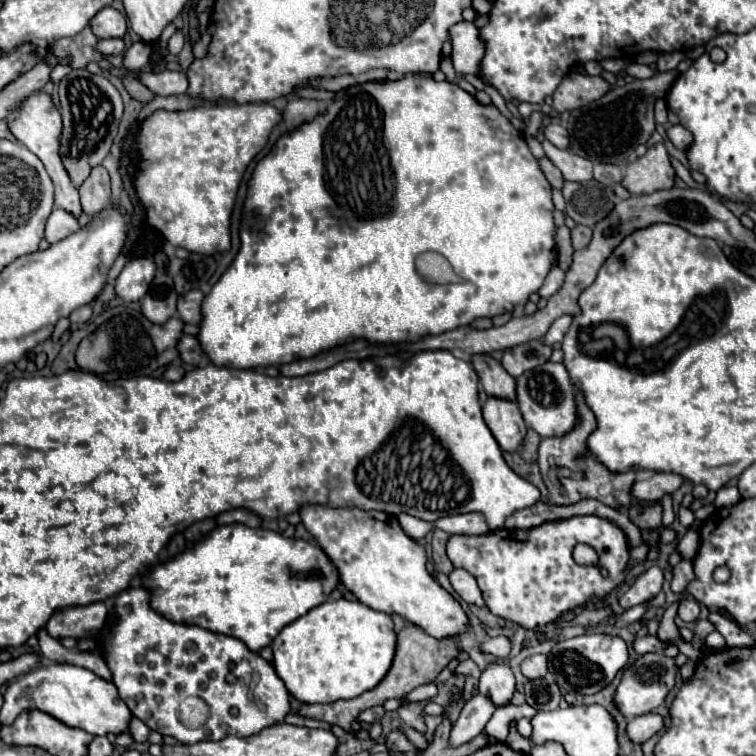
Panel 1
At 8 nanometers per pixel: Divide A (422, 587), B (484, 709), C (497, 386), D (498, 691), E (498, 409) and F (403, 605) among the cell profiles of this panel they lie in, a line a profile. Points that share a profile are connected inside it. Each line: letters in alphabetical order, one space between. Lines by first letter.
A F
B
C
D
E

